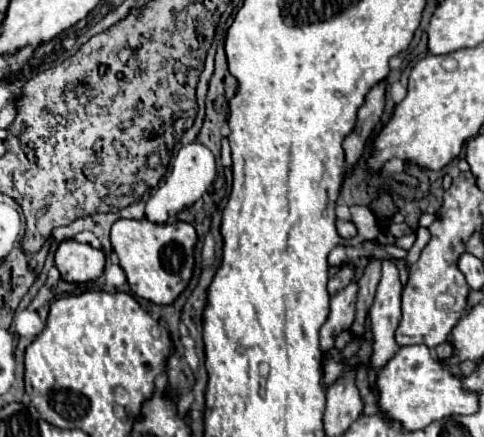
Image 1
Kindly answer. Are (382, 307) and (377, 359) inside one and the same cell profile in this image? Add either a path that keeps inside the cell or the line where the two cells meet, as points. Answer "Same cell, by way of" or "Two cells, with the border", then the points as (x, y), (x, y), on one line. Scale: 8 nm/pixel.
Same cell, by way of (381, 330)

